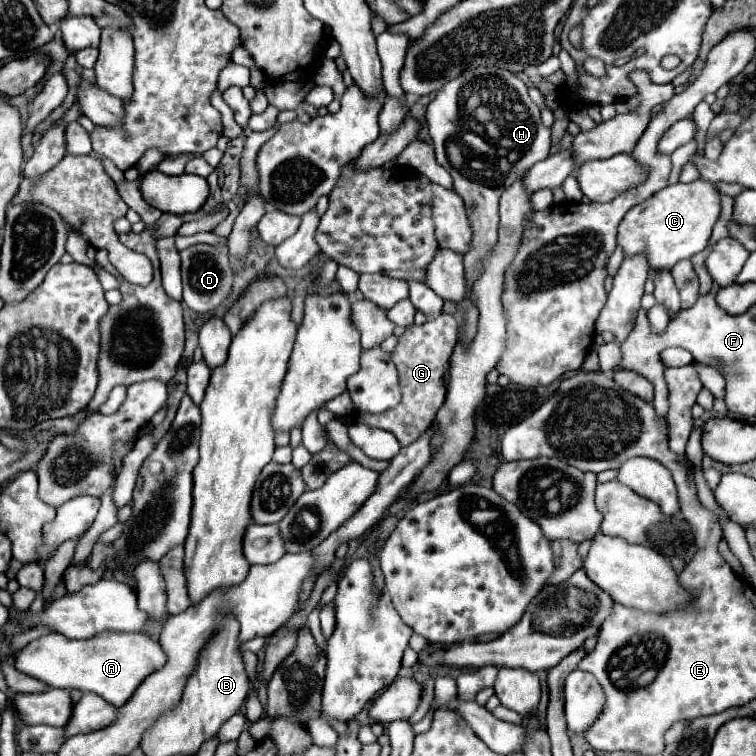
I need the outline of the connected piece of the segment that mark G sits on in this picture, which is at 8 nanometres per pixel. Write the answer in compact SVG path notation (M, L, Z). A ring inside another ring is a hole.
M439 313L437 317L425 321L419 327L417 325L407 327L407 331L401 335L395 351L391 353L391 359L397 359L401 403L383 413L363 413L363 415L357 413L357 419L369 427L379 427L379 429L391 431L403 447L415 443L431 427L437 409L443 405L443 399L445 399L443 375L449 365L451 351L457 343L457 331L459 331L457 319L447 313Z

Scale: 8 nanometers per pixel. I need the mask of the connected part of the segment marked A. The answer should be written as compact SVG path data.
M105 631L93 639L65 639L63 635L43 635L23 647L15 657L15 667L49 687L91 691L107 703L121 707L137 689L137 685L165 663L165 653L155 639L143 633Z

